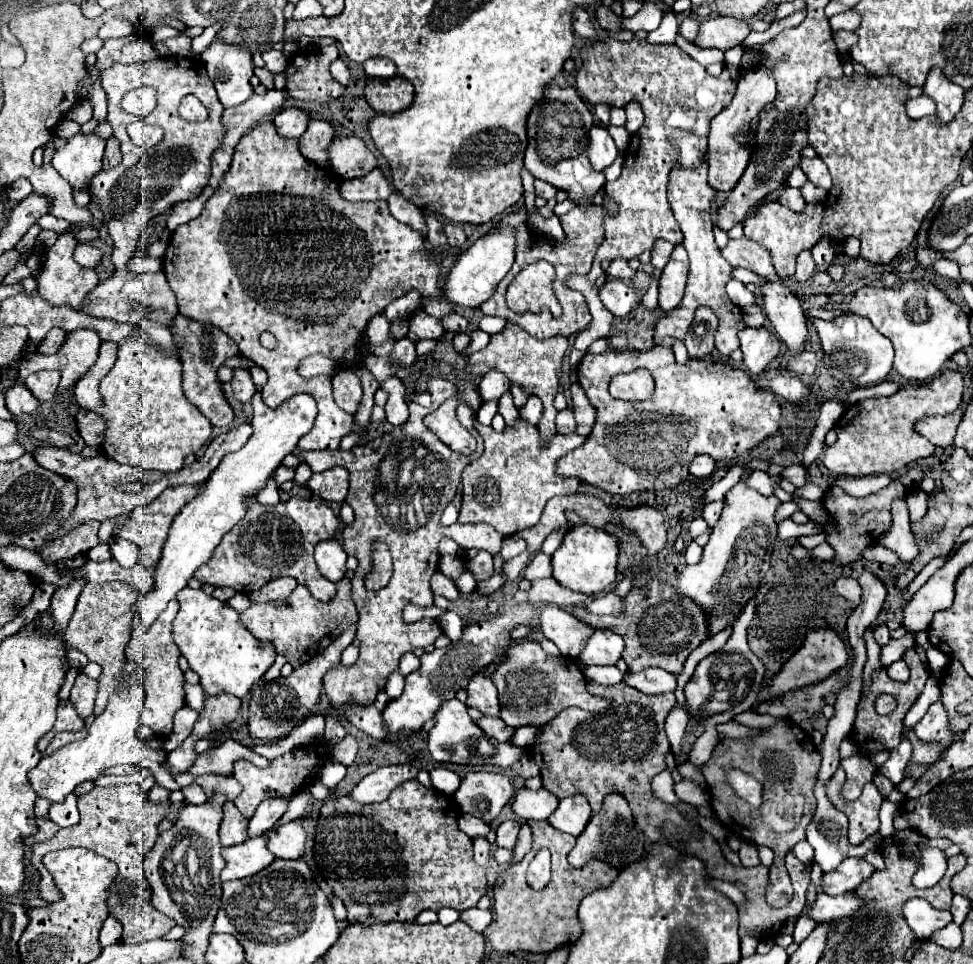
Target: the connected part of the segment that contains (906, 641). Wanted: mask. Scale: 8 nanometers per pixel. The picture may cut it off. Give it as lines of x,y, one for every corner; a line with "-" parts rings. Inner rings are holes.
906,634
906,636
902,636
902,638
898,638
898,640
890,640
884,648
882,648
882,654
880,654
880,660
882,660
882,666
890,666
892,662
896,662
896,660
900,660
902,656
904,656
904,652
908,650
908,648
912,648
912,644
914,644
914,634

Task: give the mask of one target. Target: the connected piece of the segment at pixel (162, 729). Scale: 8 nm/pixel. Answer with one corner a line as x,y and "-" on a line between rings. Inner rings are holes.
170,600
166,610
160,612
156,622
150,628
142,628
137,617
132,620
132,638
126,646
128,659
140,662
145,670
144,688
145,701
140,722
150,726
154,734
168,736
172,732
172,716
186,704
184,702
184,676
178,668
180,650
172,638
172,622
178,612
178,602

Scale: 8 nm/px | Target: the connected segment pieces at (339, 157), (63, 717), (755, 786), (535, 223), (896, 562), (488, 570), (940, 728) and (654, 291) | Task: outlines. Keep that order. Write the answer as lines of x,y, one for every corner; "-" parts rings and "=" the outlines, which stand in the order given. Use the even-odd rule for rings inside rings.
350,136
350,138
336,138
332,142
330,164
340,178
348,180
368,174
378,166
378,160
360,138
=
64,700
64,704
58,704
54,728
46,736
42,736
42,740
38,742
38,750
44,752
48,748
48,744
50,744
50,740
58,732
78,732
78,730
84,730
84,722
76,716
76,710
72,708
72,704
68,700
=
730,768
726,772
726,782
732,786
736,796
746,800
750,806
760,806
762,804
762,792
764,792
762,782
752,780
752,776
748,776
746,772
742,772
738,768
=
534,216
534,218
528,218
528,222
532,224
534,230
538,230
540,234
548,236
548,238
554,240
554,242
564,242
564,240
566,240
566,234
564,234
564,230
562,230
562,224
560,224
558,216
552,216
552,218
=
872,544
868,550
864,550
866,560
876,560
876,562
886,562
890,566
902,566
902,560
882,544
=
480,550
480,552
468,562
468,570
472,570
478,580
488,580
488,578
494,574
492,560
494,560
494,556
492,556
490,552
=
942,696
928,708
926,716
914,726
914,732
916,736
920,736
920,740
938,740
942,746
948,748
952,730
950,730
948,710
942,704
=
653,270
653,280
649,284
647,292
643,297
642,306
648,312
654,312
658,308
658,280
661,273
662,270

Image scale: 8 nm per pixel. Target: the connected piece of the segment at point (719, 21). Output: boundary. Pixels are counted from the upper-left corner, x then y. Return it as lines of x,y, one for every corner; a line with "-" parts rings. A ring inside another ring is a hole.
714,16
702,20
700,34
694,44
700,48
718,48
726,52
728,48
740,46
750,32
752,28
744,20
736,20
732,16

